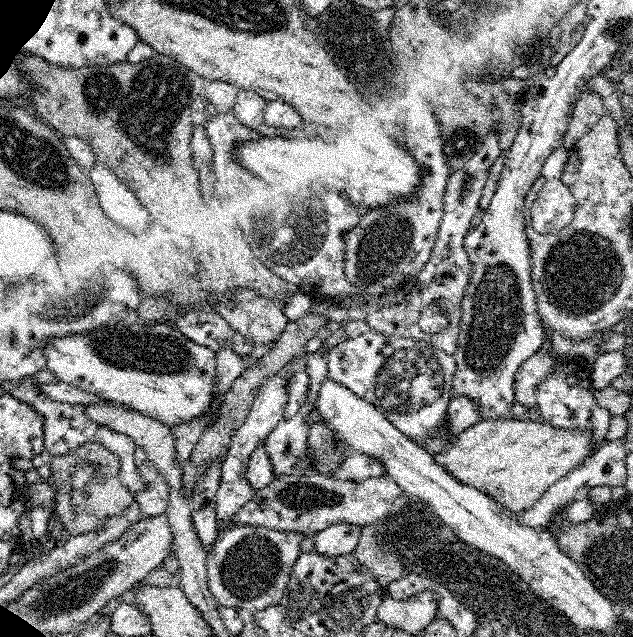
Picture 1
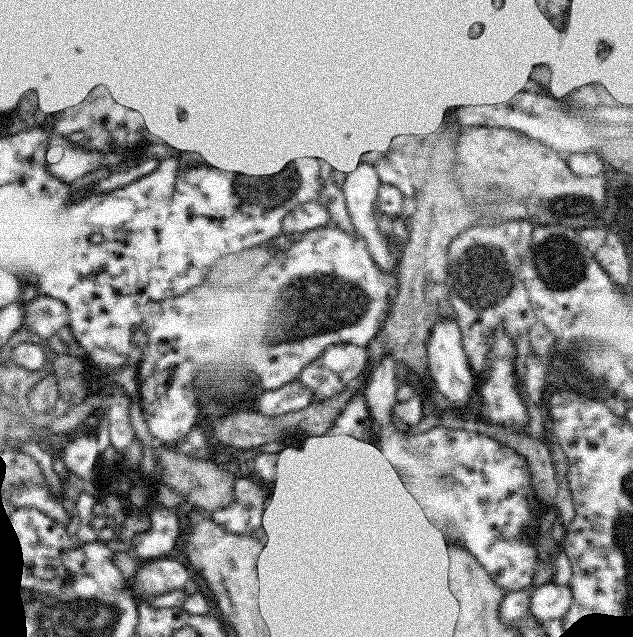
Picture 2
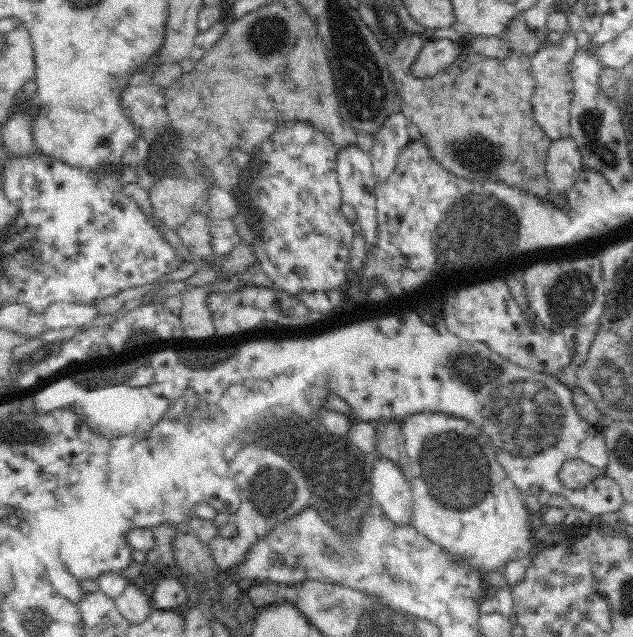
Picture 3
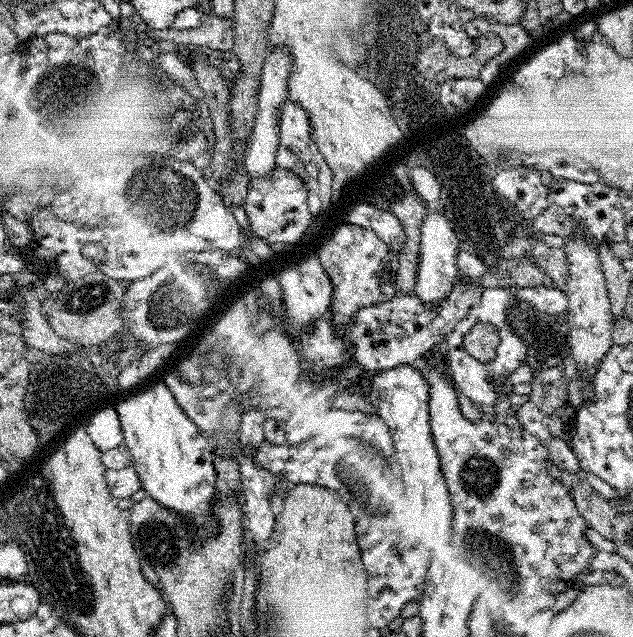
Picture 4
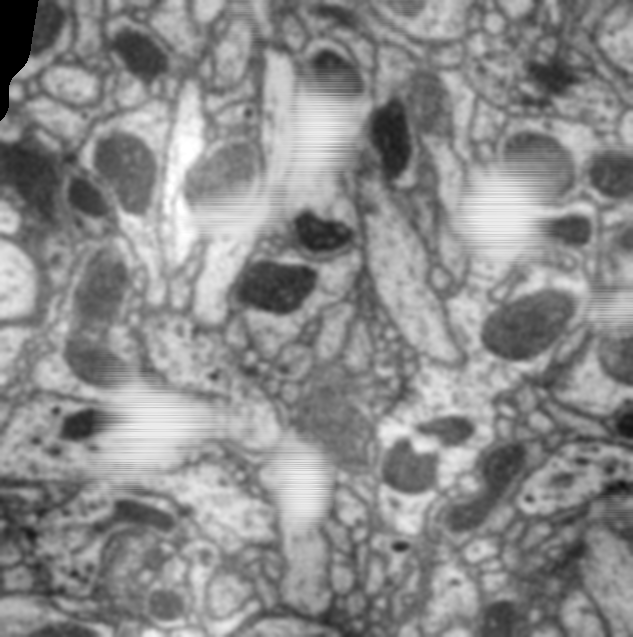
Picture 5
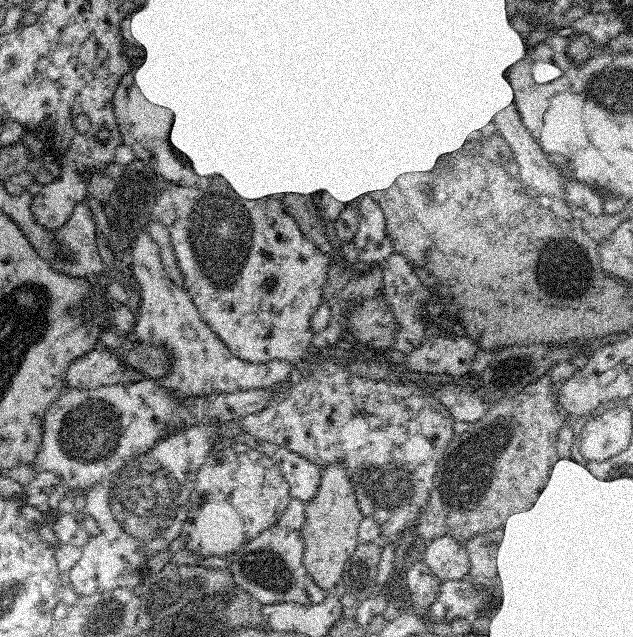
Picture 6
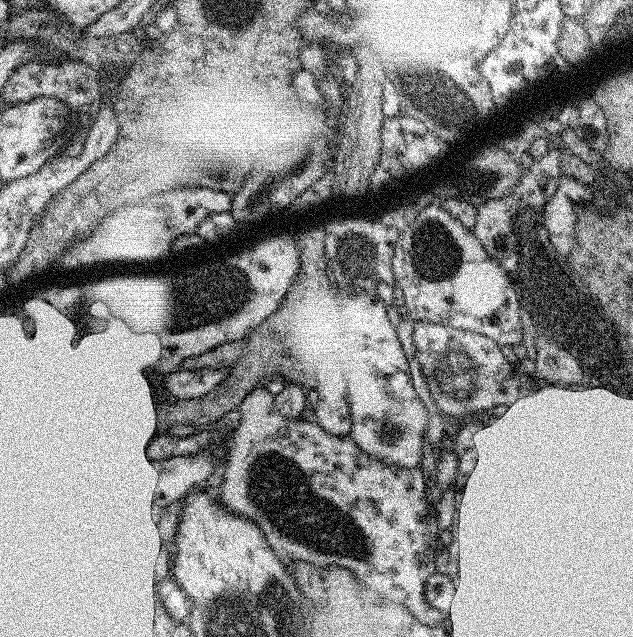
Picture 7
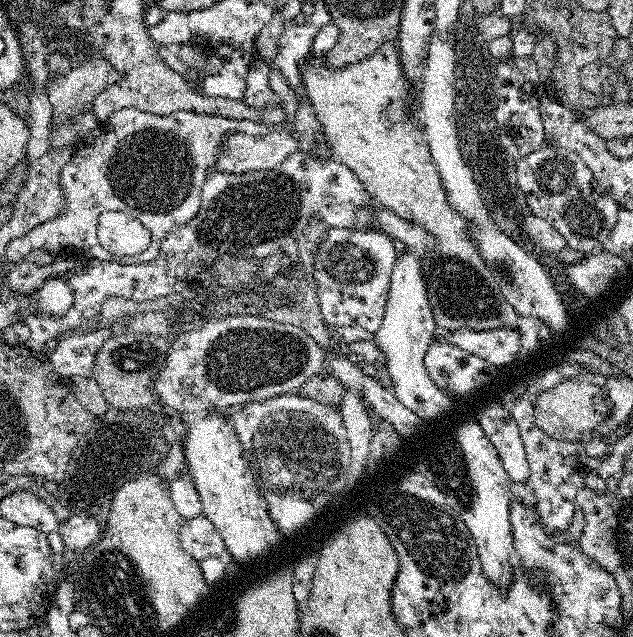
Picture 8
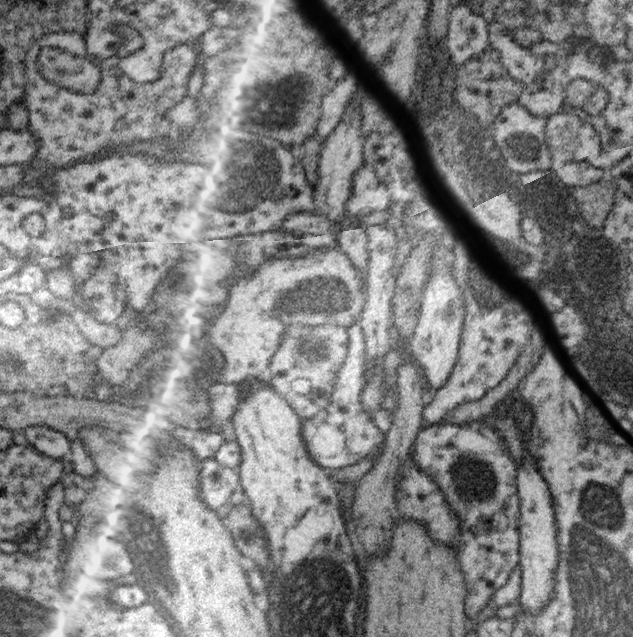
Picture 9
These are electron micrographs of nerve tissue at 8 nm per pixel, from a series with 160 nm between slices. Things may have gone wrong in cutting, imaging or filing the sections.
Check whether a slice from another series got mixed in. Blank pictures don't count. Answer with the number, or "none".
5

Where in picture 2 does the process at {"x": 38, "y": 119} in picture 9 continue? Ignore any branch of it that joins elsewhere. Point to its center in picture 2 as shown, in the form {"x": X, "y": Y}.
{"x": 112, "y": 112}

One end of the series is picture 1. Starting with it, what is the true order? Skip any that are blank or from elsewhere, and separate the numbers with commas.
1, 8, 4, 9, 2, 7, 6, 3

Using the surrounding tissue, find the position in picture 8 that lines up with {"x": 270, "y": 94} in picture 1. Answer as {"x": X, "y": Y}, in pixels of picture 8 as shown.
{"x": 180, "y": 533}

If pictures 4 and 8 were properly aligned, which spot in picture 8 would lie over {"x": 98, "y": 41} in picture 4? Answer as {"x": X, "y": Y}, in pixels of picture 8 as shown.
{"x": 179, "y": 114}

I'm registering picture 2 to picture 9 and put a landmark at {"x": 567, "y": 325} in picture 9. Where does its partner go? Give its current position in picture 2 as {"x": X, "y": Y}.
{"x": 609, "y": 273}

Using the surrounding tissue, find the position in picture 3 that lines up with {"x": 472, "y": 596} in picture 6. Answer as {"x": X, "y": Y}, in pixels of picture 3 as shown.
{"x": 592, "y": 153}

